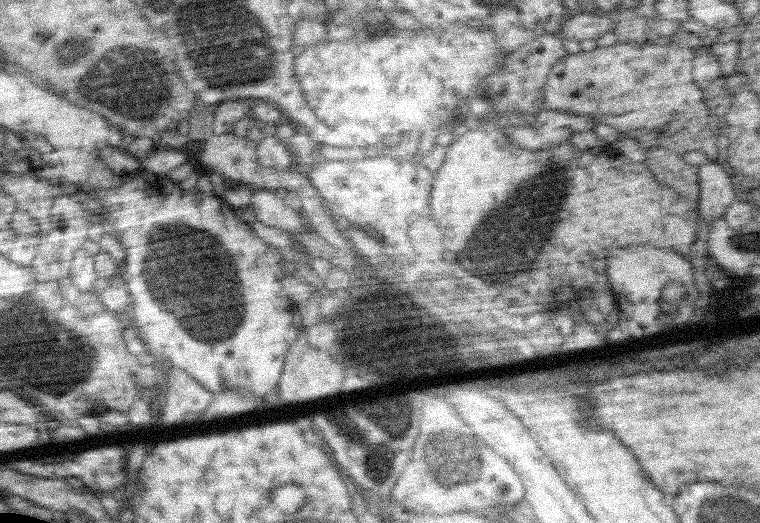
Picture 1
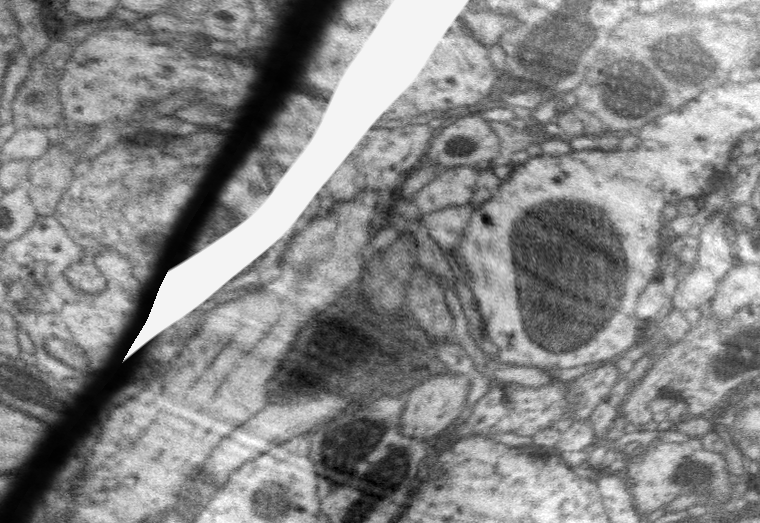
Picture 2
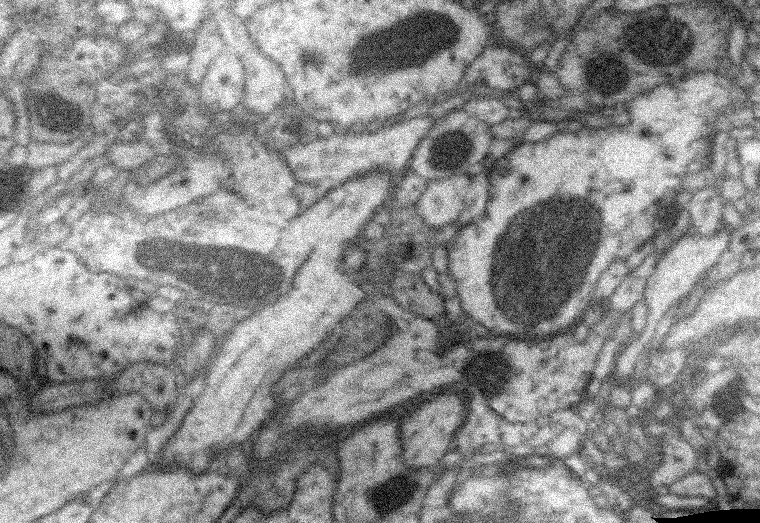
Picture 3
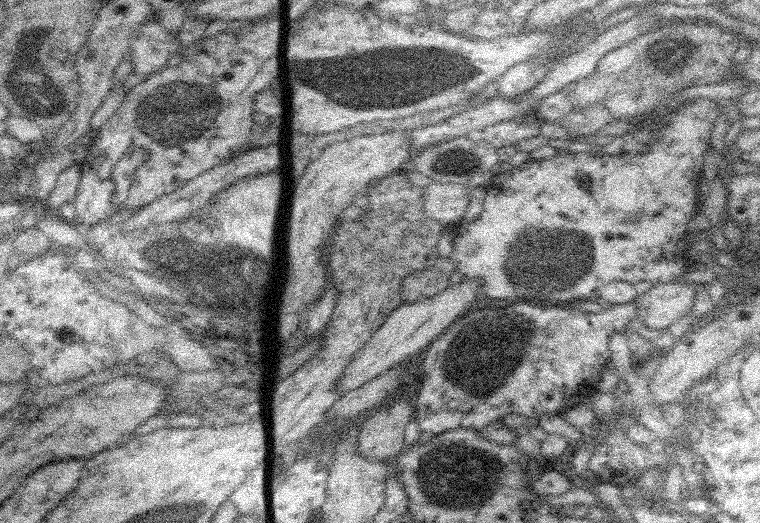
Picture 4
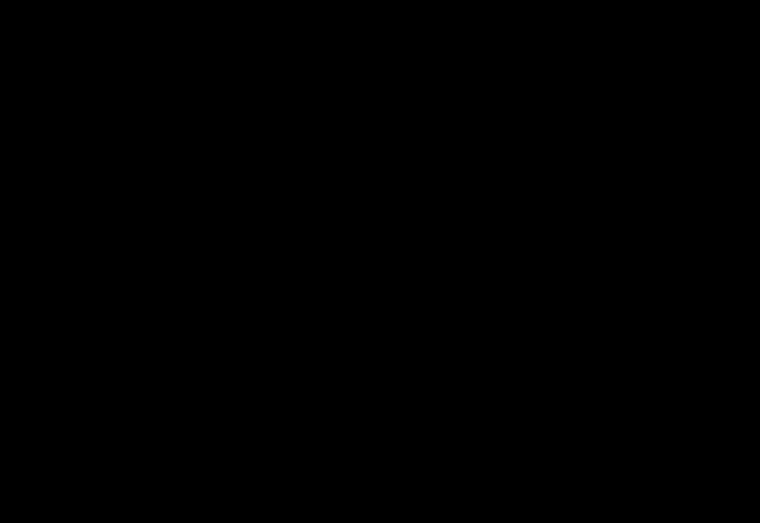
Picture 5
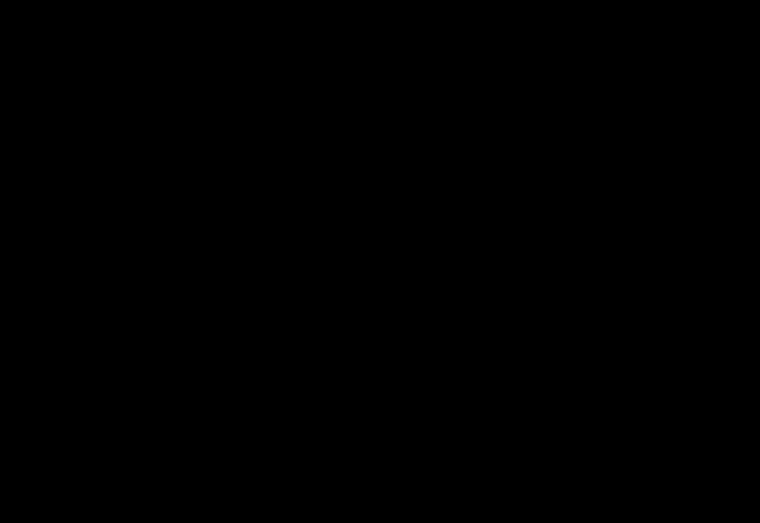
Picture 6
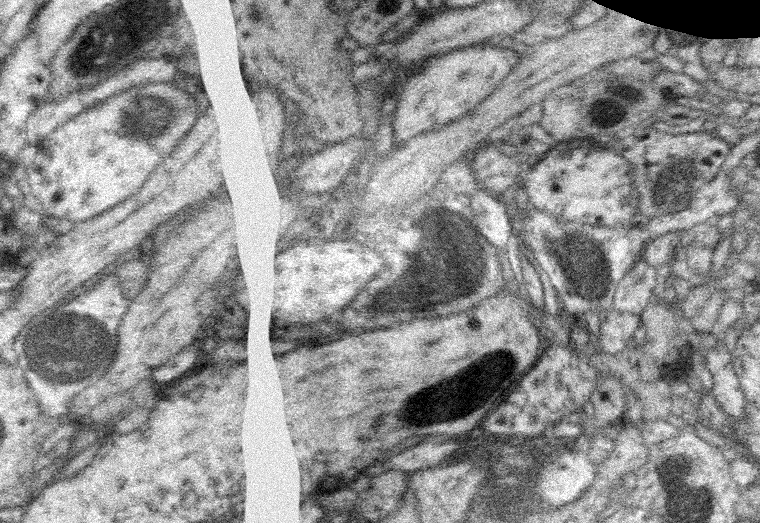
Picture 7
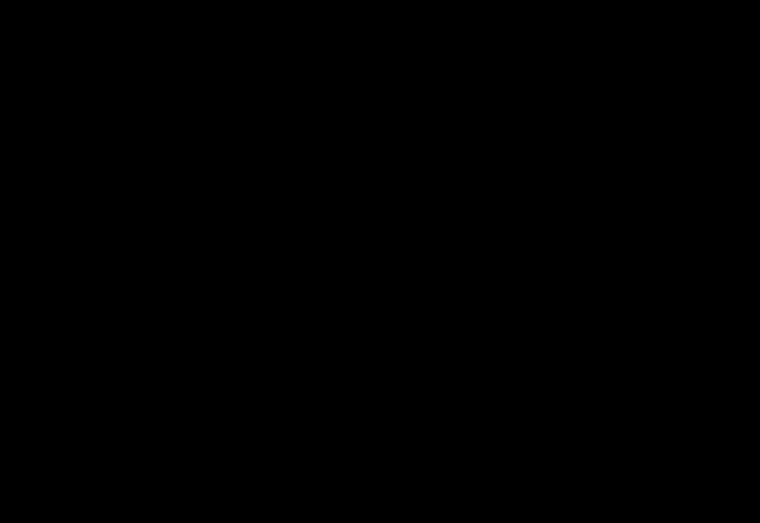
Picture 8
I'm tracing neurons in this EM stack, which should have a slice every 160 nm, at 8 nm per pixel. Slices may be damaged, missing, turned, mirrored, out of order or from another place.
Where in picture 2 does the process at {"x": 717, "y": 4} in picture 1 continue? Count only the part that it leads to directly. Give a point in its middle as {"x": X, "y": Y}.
{"x": 91, "y": 2}

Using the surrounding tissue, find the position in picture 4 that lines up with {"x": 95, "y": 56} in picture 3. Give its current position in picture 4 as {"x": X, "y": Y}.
{"x": 116, "y": 73}

